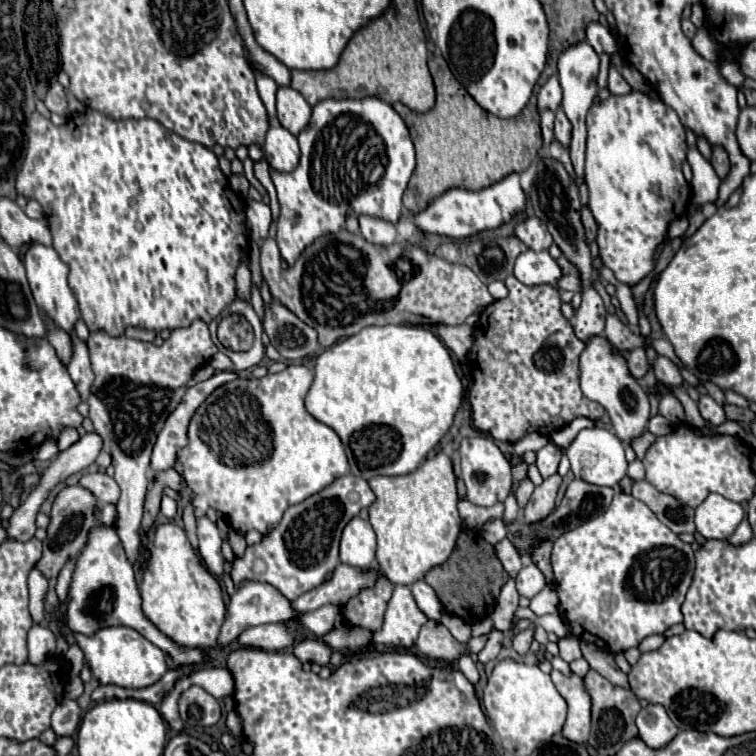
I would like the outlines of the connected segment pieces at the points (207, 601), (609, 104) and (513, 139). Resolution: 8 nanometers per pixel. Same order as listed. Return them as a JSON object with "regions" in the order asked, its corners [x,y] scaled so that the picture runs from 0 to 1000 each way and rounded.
{"regions":[[[[230,690],[212,693],[204,704],[204,730],[185,772],[193,817],[228,849],[246,857],[283,857],[299,802],[288,767],[270,751],[243,701]]],[[[833,122],[828,127],[807,127],[804,132],[794,135],[794,138],[786,138],[778,148],[778,156],[775,156],[775,164],[778,164],[778,193],[775,193],[775,241],[778,241],[778,249],[780,249],[780,278],[791,294],[791,325],[794,325],[794,339],[796,339],[796,347],[799,352],[804,352],[812,365],[831,376],[831,378],[841,378],[862,354],[865,354],[865,331],[873,320],[881,317],[884,312],[884,299],[892,288],[897,288],[899,283],[907,283],[910,280],[910,272],[913,272],[913,262],[915,262],[915,254],[913,254],[913,246],[910,241],[905,238],[902,233],[902,214],[907,212],[907,201],[910,201],[910,193],[907,193],[907,183],[905,183],[905,167],[902,161],[897,159],[897,151],[886,143],[884,148],[884,140],[878,135],[865,135],[862,130],[857,130],[854,124],[849,122]]],[[[569,77],[566,87],[577,111],[574,143],[561,151],[548,151],[529,135],[519,140],[537,161],[550,193],[550,225],[532,265],[534,275],[548,283],[563,278],[563,272],[593,249],[638,251],[664,238],[669,230],[693,228],[717,193],[714,156],[706,132],[685,153],[659,156],[630,138],[616,116],[598,101],[585,77]]]]}

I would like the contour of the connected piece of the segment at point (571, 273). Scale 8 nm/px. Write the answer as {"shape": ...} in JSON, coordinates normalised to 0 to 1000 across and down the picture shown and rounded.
{"shape":[[[738,341],[738,352],[743,354],[743,365],[738,368],[738,381],[741,384],[757,384],[765,386],[767,384],[767,362],[765,357],[759,357],[759,352],[754,352],[754,347],[749,347],[749,341]]]}

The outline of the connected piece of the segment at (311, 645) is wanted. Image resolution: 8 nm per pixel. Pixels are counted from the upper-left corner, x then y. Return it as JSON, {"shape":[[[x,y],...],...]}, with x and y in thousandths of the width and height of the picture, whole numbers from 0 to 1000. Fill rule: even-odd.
{"shape":[[[399,847],[386,857],[386,865],[399,876],[399,878],[423,878],[431,881],[437,873],[437,857],[426,847]]]}

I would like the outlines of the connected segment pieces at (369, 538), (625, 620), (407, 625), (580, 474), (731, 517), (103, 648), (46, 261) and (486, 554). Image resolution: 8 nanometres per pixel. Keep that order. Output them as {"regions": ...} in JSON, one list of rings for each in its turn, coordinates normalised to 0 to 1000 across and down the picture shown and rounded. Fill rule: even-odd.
{"regions":[[[[468,683],[450,712],[450,741],[468,751],[487,751],[495,746],[497,706],[487,688]]],[[[815,648],[807,675],[780,690],[754,701],[730,722],[733,772],[741,791],[741,812],[754,825],[757,841],[783,849],[810,865],[844,854],[854,841],[876,839],[881,831],[902,823],[899,802],[918,759],[918,730],[884,696],[870,690],[868,680],[852,667]]],[[[524,775],[508,812],[505,833],[495,836],[495,849],[505,854],[545,857],[556,828],[566,817],[548,802],[548,788],[540,775]]],[[[791,563],[780,566],[780,569],[767,569],[767,574],[757,585],[757,590],[751,595],[741,594],[741,597],[754,606],[759,630],[778,640],[786,640],[786,643],[815,646],[831,622],[831,611],[828,611],[820,579],[812,571],[791,566]]],[[[939,653],[921,672],[921,701],[931,712],[966,712],[984,685],[984,675],[976,664],[968,664],[952,653]]],[[[167,828],[130,833],[123,841],[108,847],[106,857],[111,860],[114,876],[122,884],[124,897],[132,899],[132,905],[153,905],[161,910],[193,910],[209,902],[214,892],[222,886],[220,865],[198,847],[193,847],[188,839]]],[[[40,323],[40,328],[34,331],[34,339],[32,339],[32,352],[34,352],[40,384],[42,384],[42,392],[50,402],[50,407],[71,426],[74,434],[79,434],[85,439],[95,439],[98,429],[106,423],[106,407],[103,407],[103,397],[101,397],[95,381],[90,378],[90,360],[93,360],[90,349],[79,344],[77,333],[69,325]]],[[[611,700],[603,725],[590,741],[590,746],[571,751],[561,767],[569,775],[574,775],[574,783],[579,786],[590,810],[608,815],[619,825],[630,825],[651,812],[653,796],[661,786],[661,778],[669,772],[672,759],[667,757],[661,741],[656,738],[651,720],[643,717],[640,722],[640,714],[635,712],[635,706],[627,706],[620,700]]]]}

